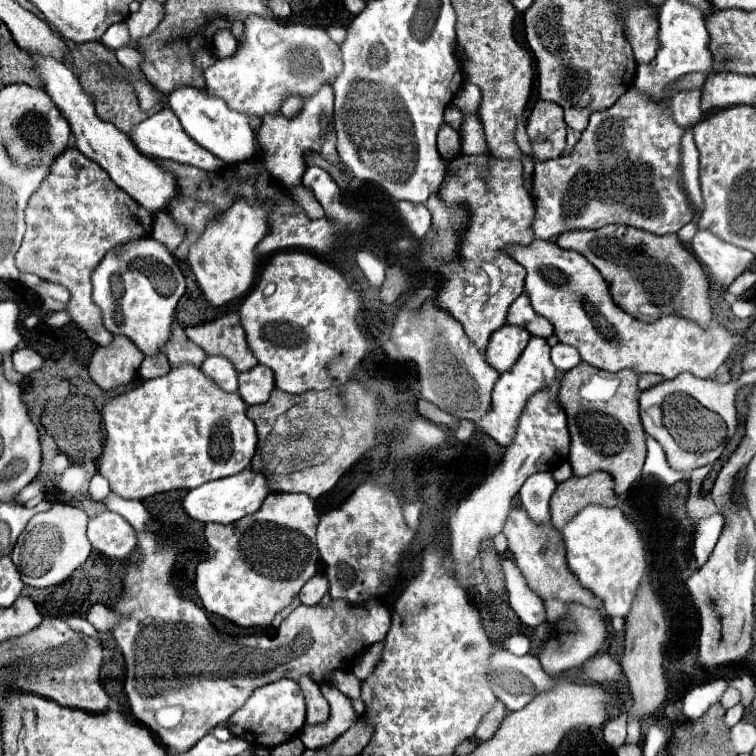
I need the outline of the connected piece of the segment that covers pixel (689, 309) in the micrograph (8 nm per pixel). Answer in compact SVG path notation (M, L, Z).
M605 226L599 230L571 230L561 234L555 242L565 250L575 250L587 256L609 284L613 302L641 322L655 322L663 316L677 314L697 322L701 328L711 324L709 278L697 258L679 242L677 234L655 236L639 228Z

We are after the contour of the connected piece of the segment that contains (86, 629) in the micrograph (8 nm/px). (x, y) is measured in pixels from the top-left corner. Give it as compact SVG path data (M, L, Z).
M71 616L71 618L67 618L67 624L69 624L69 628L71 630L75 630L75 632L81 632L81 634L87 634L87 636L91 636L91 638L97 638L99 636L99 632L85 620L85 618L79 618L79 616Z

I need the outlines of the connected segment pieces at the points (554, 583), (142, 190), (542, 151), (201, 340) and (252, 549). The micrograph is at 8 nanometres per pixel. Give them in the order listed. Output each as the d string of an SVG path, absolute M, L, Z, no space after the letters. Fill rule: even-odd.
M513 508L503 526L503 534L509 542L509 550L513 552L517 566L521 568L527 580L527 586L543 600L549 622L561 620L565 616L569 602L601 610L599 600L593 594L587 594L587 590L583 590L583 586L579 586L579 582L575 582L573 574L567 570L563 558L563 538L553 526L537 524L529 518L529 514L523 508Z
M33 56L33 60L37 64L37 72L41 74L43 82L47 84L47 88L45 88L47 94L53 98L53 102L57 104L57 108L61 110L61 114L67 118L67 122L71 126L71 132L75 136L75 148L81 150L87 158L95 160L111 176L111 180L121 190L125 190L139 206L143 206L145 210L151 210L151 214L163 210L167 206L167 202L173 196L177 196L175 176L165 172L163 168L159 168L155 162L151 162L143 154L139 154L139 150L135 150L131 138L127 134L123 134L119 128L97 118L95 108L93 108L93 98L83 92L77 76L71 72L71 68L67 64L57 62L53 58L39 58L39 56Z
M537 100L527 120L527 134L531 138L537 160L559 158L565 150L565 120L563 108L555 102Z
M235 312L199 326L187 326L185 334L191 342L203 348L205 354L231 360L237 372L247 372L257 364L251 350L247 350L245 334L239 326L239 314Z
M271 492L259 512L235 524L207 524L205 542L211 554L201 560L195 570L195 588L203 608L243 628L269 626L273 616L283 610L317 572L317 522L319 514L309 496Z

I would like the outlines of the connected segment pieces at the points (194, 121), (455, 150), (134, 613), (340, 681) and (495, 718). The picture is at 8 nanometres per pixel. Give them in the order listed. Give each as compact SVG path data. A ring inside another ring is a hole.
M177 86L171 94L167 94L167 106L177 114L183 124L183 130L205 150L215 154L227 164L251 160L253 150L253 130L249 126L249 118L245 114L233 112L221 98L211 98L193 86Z
M443 122L443 128L439 128L439 134L437 134L437 144L439 144L439 152L441 156L445 158L451 158L455 154L459 154L461 150L461 142L459 142L459 132L453 130L447 122Z
M141 532L137 534L137 538L137 548L143 554L143 562L141 566L127 566L123 596L113 606L117 612L123 614L123 620L113 628L113 636L127 664L125 692L131 704L133 718L147 726L161 740L163 746L177 752L189 750L211 728L227 722L227 718L235 710L239 710L249 694L259 686L275 682L279 678L299 680L303 674L309 674L317 684L329 684L329 676L333 670L351 670L361 652L367 650L371 644L385 640L389 632L391 612L379 600L371 598L363 606L355 606L347 600L331 600L329 606L299 604L281 622L275 638L257 642L257 648L253 648L251 636L233 638L217 632L209 624L205 610L191 600L181 598L179 592L171 586L171 572L179 554L179 548L173 542L149 532Z
M333 672L333 684L351 698L359 698L361 692L361 682L351 674L351 672Z
M495 702L495 706L491 708L491 712L489 712L489 714L483 718L483 722L479 724L475 736L477 736L481 742L491 740L491 736L495 736L495 732L499 730L505 714L507 714L507 708L503 706L503 702Z

